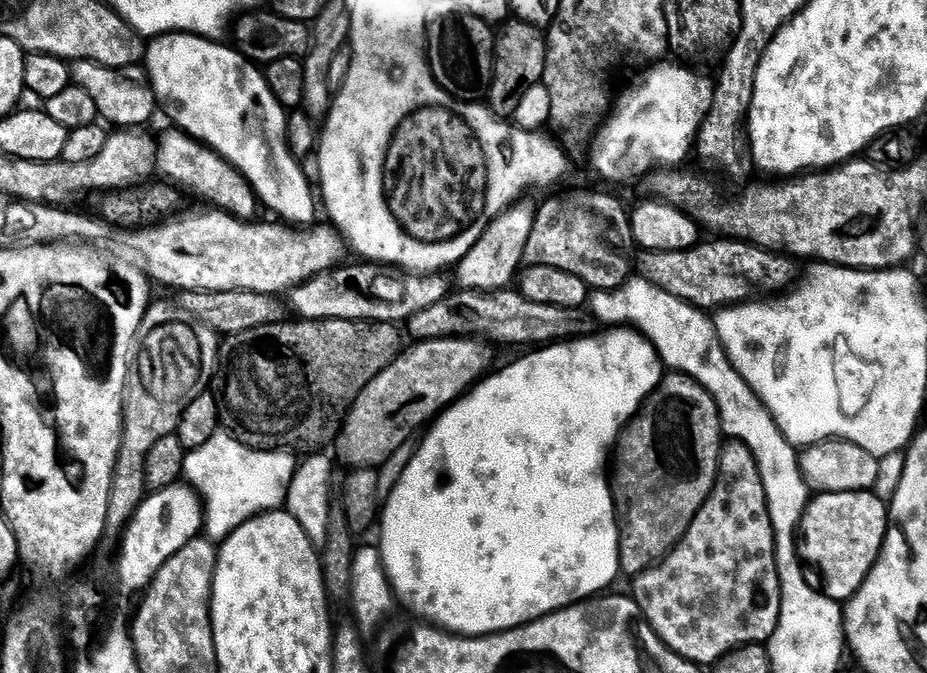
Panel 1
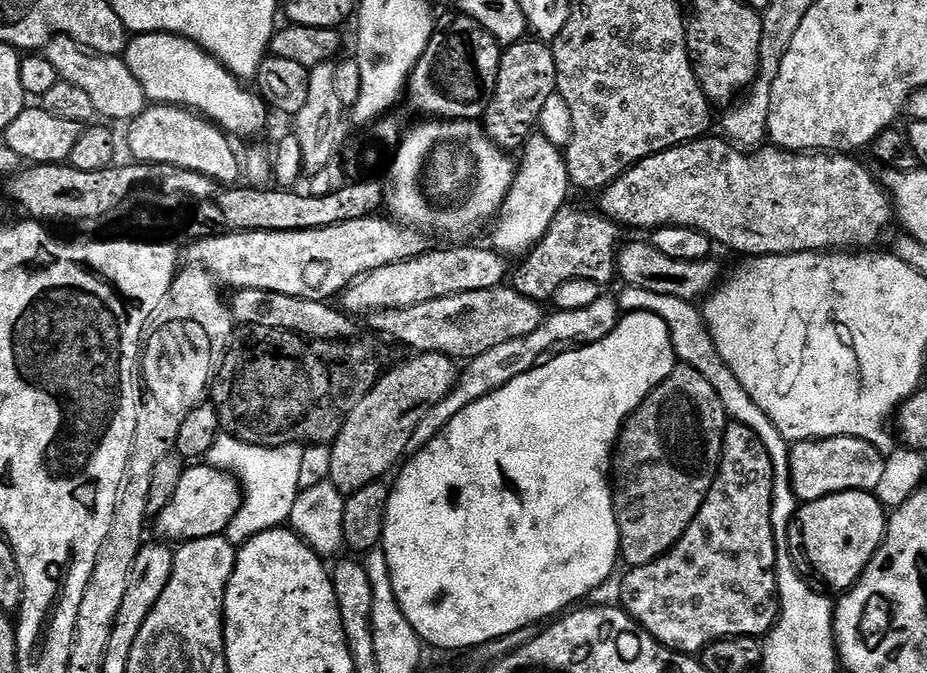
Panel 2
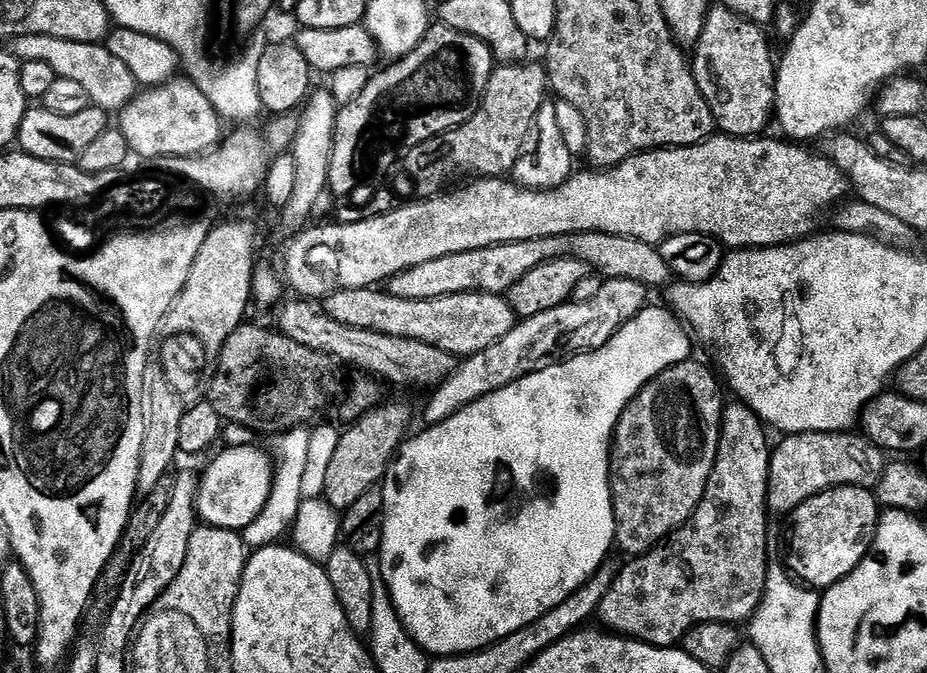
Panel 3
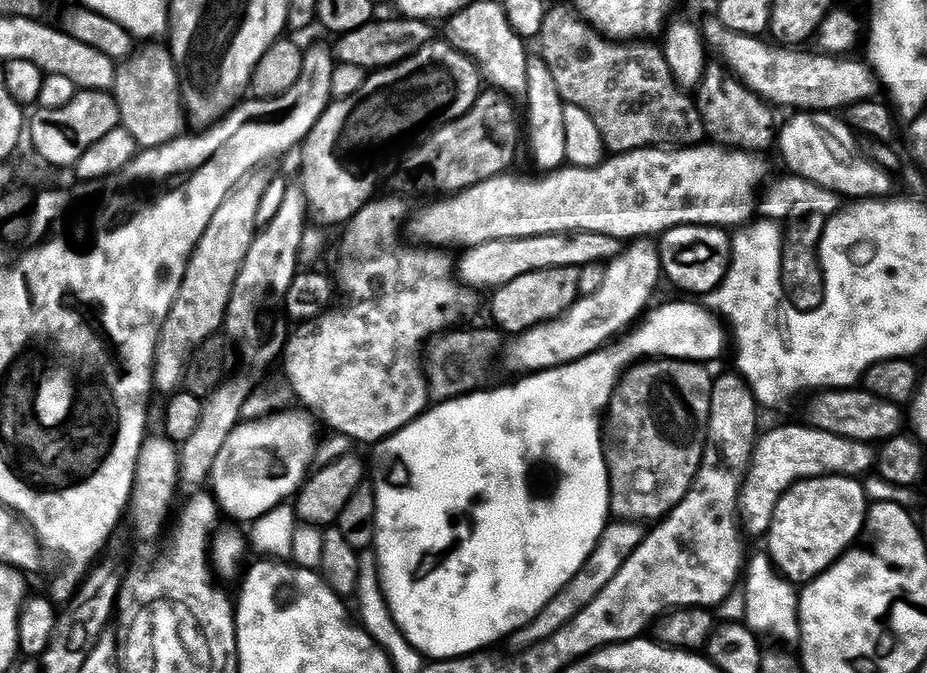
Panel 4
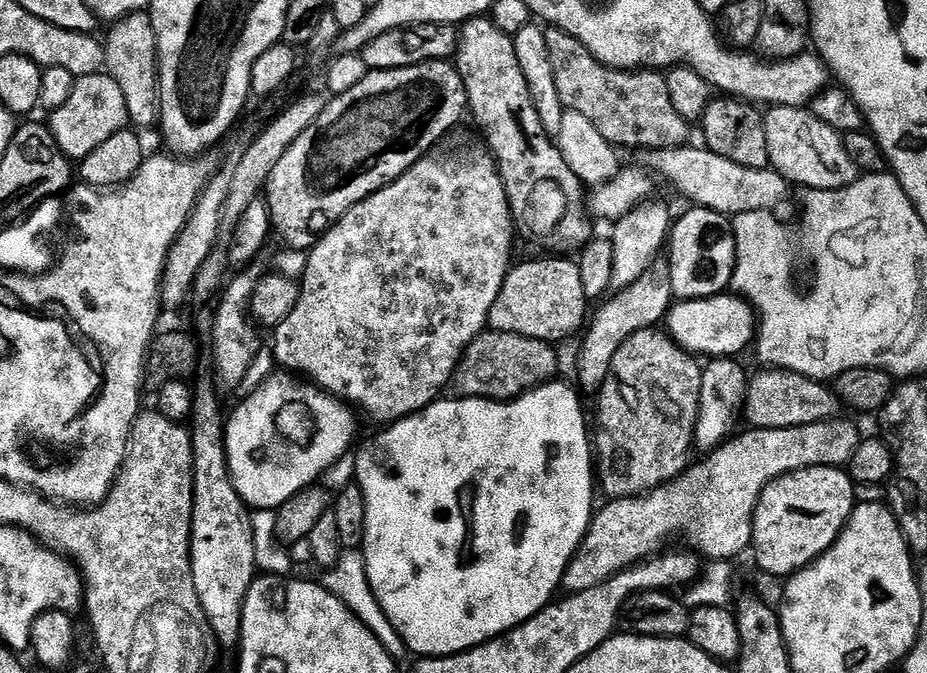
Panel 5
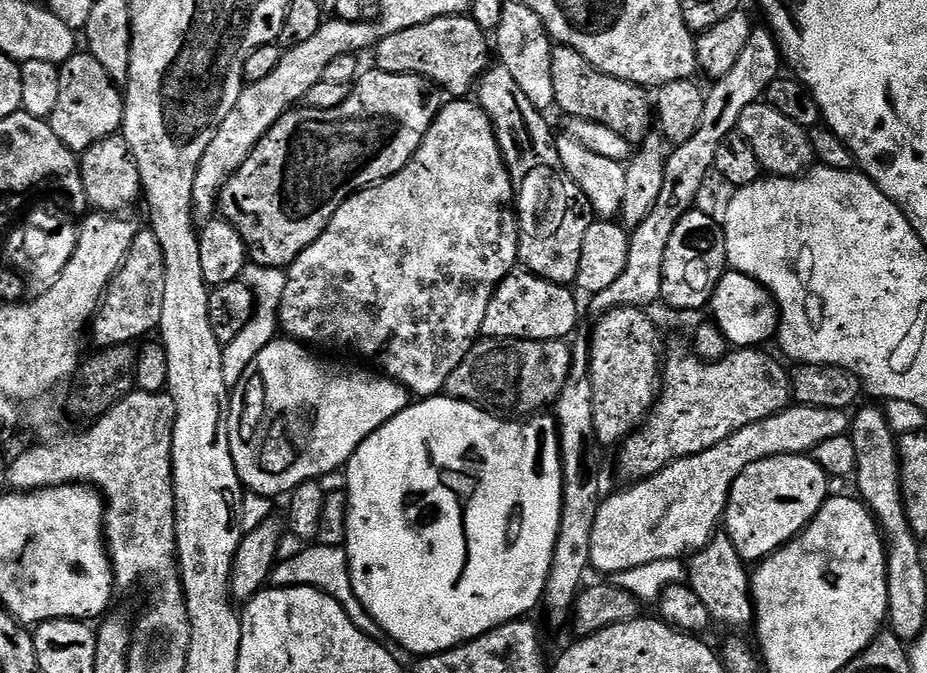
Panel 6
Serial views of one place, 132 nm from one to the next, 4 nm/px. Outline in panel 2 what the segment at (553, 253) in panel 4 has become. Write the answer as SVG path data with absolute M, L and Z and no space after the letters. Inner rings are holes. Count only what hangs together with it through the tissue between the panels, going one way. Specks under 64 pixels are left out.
M647 239L632 240L628 245L619 249L616 257L618 276L621 276L627 287L638 290L650 290L650 294L666 294L670 298L682 298L700 302L709 294L716 291L721 283L720 264L716 258L682 262L678 258L670 258L662 254ZM440 246L437 252L425 250L421 256L415 256L402 262L394 262L390 266L378 266L378 270L370 270L365 276L360 276L344 289L338 304L349 314L367 314L382 310L406 310L410 306L422 306L422 302L434 302L434 298L446 298L454 294L470 294L474 290L490 290L499 288L509 279L509 262L492 246L487 248L460 248L464 246Z

